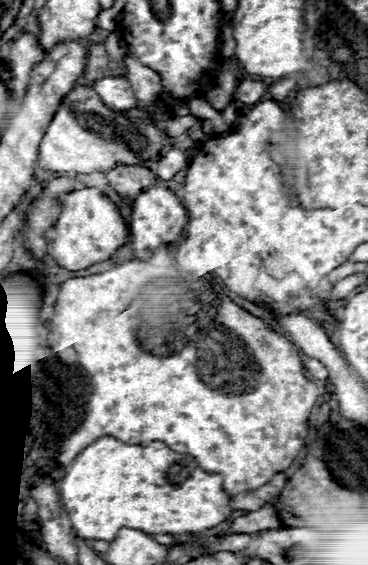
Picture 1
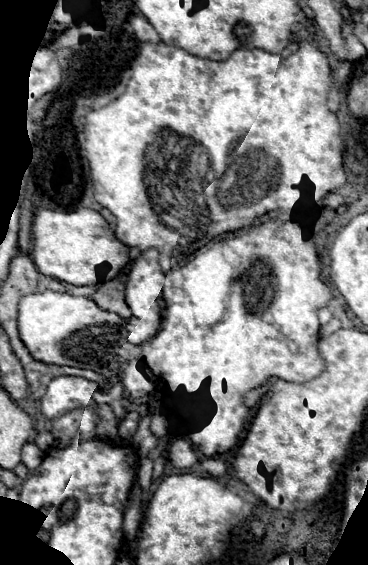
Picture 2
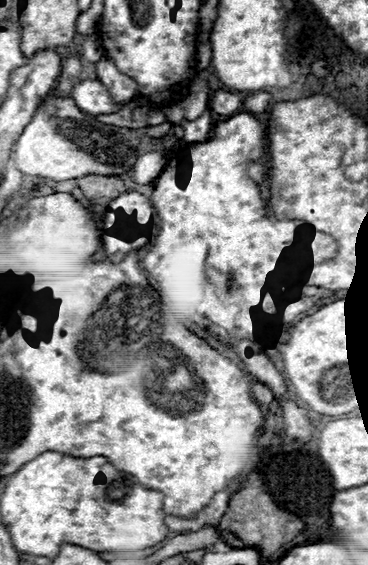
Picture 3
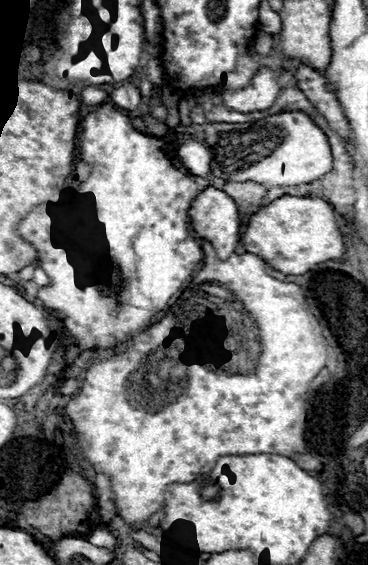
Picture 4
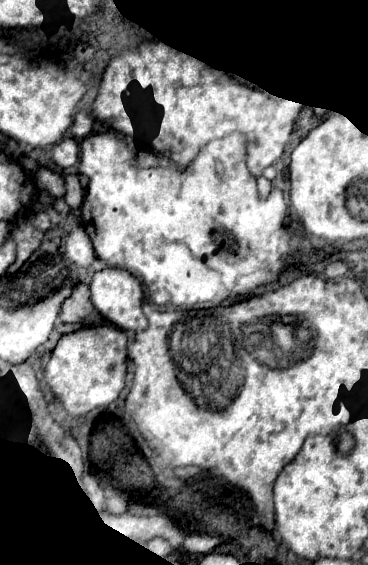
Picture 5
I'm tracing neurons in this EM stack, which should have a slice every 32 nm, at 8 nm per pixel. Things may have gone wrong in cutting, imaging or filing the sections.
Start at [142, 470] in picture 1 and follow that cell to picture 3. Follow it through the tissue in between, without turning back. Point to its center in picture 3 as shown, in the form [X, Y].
[56, 499]

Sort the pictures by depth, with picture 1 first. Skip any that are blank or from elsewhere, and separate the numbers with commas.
1, 3, 5, 4, 2

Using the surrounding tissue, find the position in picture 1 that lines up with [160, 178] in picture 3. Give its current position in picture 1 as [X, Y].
[187, 169]

